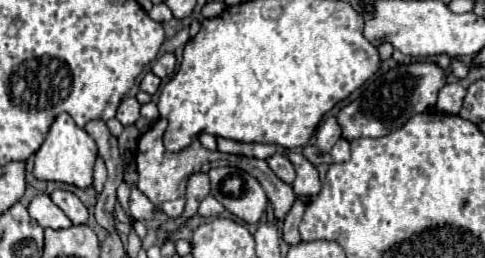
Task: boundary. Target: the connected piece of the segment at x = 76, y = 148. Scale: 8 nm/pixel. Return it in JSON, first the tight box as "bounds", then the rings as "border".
{"bounds":[34,114,96,188],"border":[[[60,114],[48,134],[40,150],[34,158],[34,178],[38,180],[54,180],[64,184],[74,184],[78,188],[88,188],[92,184],[92,168],[96,162],[96,142],[92,136],[88,136],[86,130],[78,128],[74,120],[68,114]]]}

